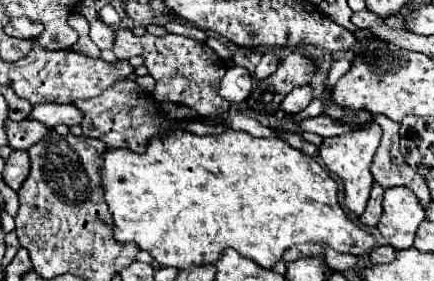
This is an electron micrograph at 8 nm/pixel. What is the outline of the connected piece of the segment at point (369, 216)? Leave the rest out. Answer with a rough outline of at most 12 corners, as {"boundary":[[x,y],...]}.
{"boundary":[[374,184],[368,206],[360,218],[368,228],[382,214],[384,188]]}

